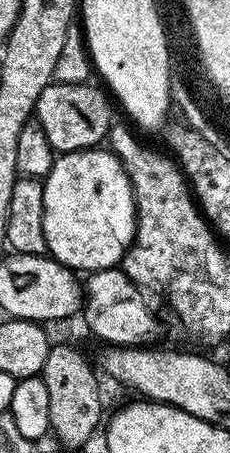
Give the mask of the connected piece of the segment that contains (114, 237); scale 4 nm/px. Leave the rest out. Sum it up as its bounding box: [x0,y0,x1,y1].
[43,147,137,271]

